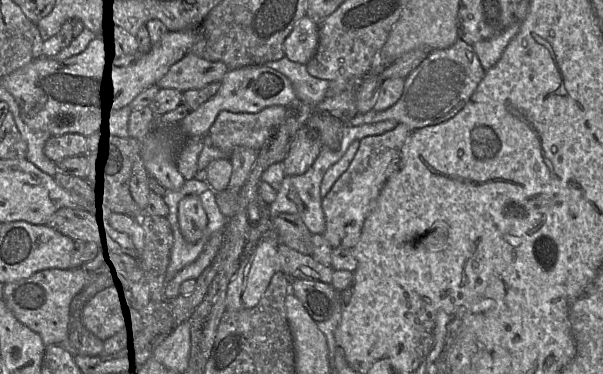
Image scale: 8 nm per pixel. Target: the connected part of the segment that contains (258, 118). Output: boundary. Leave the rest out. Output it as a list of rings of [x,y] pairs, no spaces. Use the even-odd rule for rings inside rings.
[[[270,106],[257,113],[221,111],[207,136],[210,143],[225,153],[238,146],[259,151],[286,117],[287,107]]]

